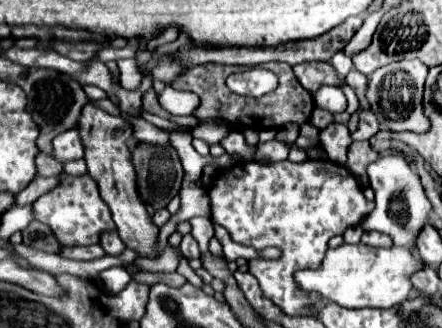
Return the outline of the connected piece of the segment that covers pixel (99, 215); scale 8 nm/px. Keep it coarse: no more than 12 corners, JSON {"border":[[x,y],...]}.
{"border":[[61,174],[33,216],[63,246],[115,230],[89,174]]}

